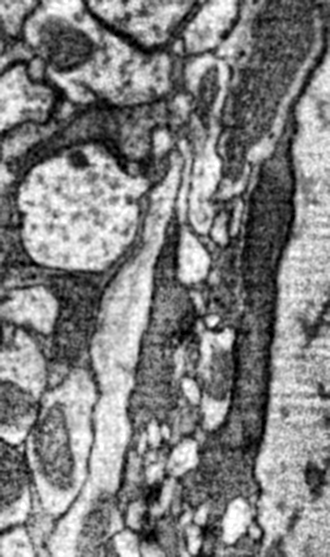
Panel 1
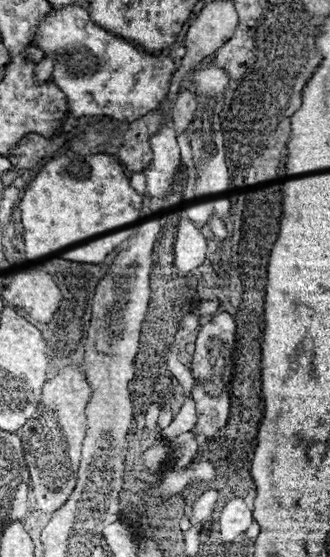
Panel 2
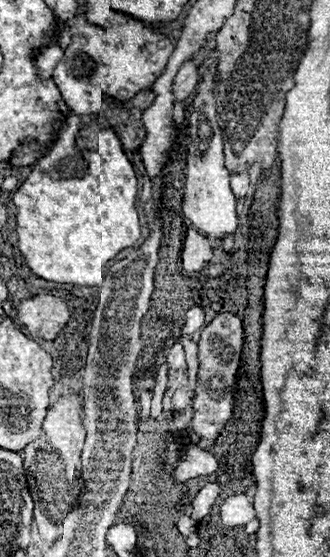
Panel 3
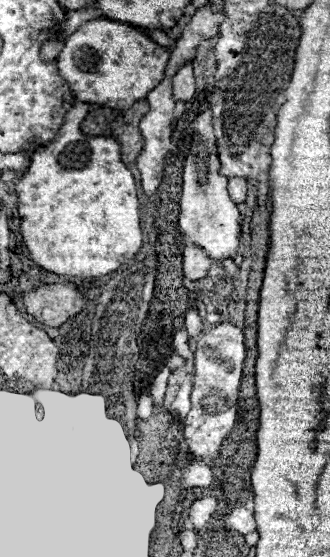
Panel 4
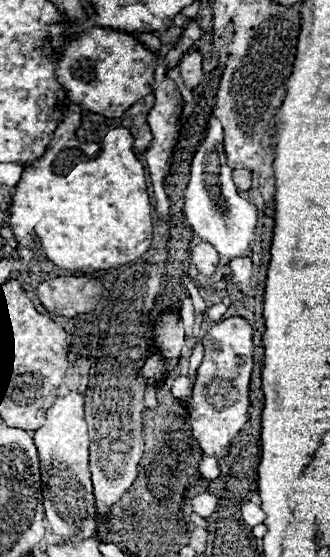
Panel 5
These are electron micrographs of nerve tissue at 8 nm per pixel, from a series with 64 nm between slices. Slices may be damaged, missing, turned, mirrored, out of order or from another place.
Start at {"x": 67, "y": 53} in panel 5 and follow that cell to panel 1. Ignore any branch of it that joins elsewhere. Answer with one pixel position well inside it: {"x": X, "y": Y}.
{"x": 88, "y": 63}

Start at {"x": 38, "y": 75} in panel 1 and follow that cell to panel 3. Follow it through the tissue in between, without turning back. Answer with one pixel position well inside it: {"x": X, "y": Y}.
{"x": 48, "y": 60}

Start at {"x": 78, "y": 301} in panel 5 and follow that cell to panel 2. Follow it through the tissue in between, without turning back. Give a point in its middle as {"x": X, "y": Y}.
{"x": 38, "y": 295}

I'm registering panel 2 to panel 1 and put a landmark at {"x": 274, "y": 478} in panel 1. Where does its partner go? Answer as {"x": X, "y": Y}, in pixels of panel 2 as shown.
{"x": 272, "y": 473}

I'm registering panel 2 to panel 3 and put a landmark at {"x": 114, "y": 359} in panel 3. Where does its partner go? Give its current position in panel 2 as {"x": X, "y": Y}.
{"x": 110, "y": 361}

